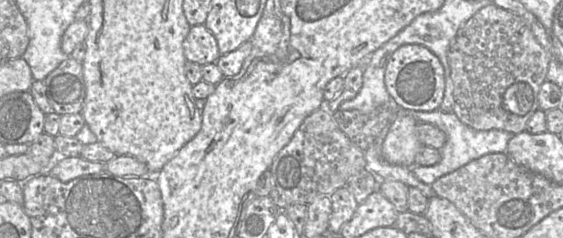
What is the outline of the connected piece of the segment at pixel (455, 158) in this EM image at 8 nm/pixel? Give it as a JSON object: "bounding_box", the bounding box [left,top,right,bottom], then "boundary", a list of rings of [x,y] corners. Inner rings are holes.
{"bounding_box":[405,109,514,185],"boundary":[[[439,109],[431,112],[405,110],[405,113],[411,115],[418,123],[425,122],[434,125],[446,134],[446,142],[440,150],[441,160],[437,164],[433,166],[412,167],[416,178],[428,185],[482,156],[493,153],[505,153],[509,140],[514,136],[502,130],[475,130],[462,123],[453,112],[446,113]]]}

